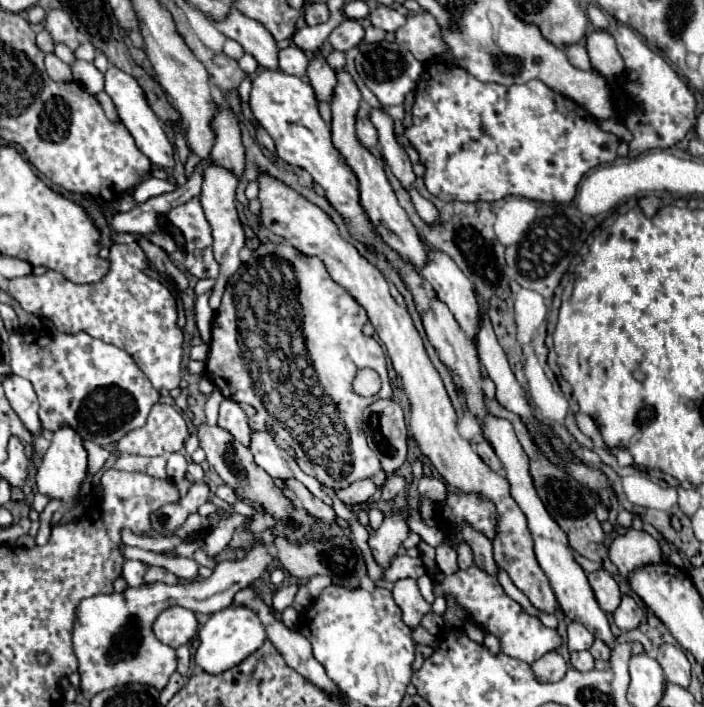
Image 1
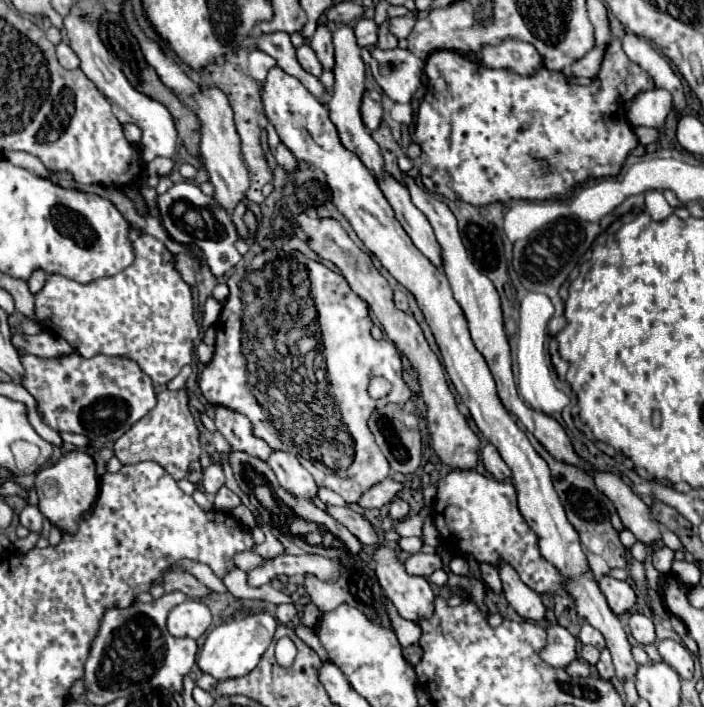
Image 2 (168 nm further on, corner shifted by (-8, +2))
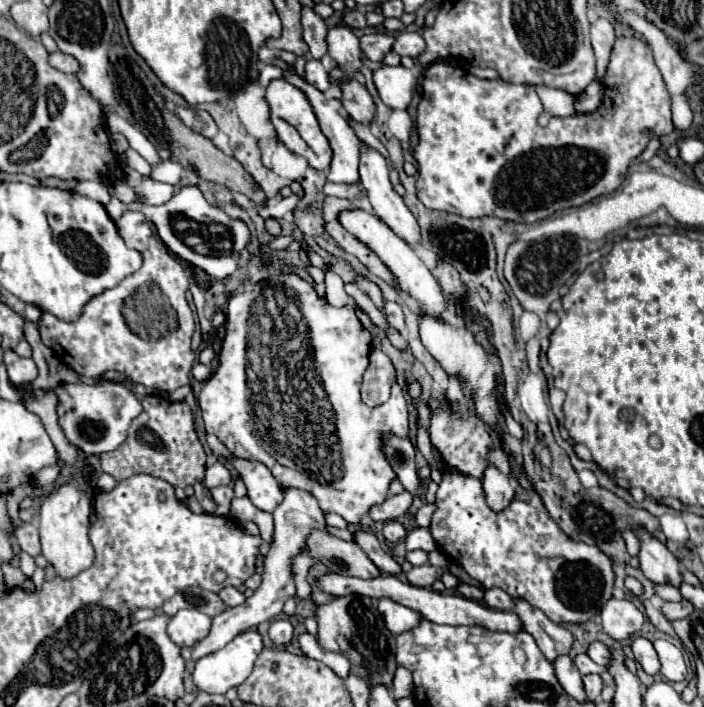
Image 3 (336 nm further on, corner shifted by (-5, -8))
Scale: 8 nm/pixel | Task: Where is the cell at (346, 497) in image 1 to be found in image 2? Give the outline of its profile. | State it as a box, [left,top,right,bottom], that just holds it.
[358,479,404,509]

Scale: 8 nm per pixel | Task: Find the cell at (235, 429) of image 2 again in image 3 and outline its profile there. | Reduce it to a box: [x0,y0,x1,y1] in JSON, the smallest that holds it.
[231,457,281,511]

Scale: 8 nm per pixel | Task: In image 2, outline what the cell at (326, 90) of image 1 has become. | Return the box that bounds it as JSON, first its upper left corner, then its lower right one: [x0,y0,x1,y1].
[310,25,334,69]

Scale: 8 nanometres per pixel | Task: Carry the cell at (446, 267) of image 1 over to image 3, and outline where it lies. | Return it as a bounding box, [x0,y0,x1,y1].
[359,145,421,247]

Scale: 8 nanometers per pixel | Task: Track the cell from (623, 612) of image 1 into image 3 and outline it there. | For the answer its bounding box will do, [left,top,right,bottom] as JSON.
[631,637,659,675]

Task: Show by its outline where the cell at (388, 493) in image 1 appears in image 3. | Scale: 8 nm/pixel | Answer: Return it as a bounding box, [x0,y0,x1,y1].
[383,521,407,543]

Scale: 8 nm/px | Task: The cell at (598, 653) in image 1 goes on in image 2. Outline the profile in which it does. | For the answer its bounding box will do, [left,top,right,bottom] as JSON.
[596,649,614,681]

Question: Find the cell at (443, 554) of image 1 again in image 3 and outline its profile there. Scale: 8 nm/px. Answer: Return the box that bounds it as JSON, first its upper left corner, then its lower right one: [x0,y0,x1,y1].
[457,583,483,601]

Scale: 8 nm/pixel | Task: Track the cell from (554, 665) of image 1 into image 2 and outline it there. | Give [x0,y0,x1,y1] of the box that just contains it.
[566,661,594,677]

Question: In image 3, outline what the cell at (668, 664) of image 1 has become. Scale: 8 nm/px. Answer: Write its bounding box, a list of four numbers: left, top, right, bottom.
[653,639,687,681]

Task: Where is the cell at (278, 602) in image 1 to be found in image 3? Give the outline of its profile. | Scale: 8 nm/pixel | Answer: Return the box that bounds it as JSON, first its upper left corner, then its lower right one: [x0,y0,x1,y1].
[269,619,293,647]

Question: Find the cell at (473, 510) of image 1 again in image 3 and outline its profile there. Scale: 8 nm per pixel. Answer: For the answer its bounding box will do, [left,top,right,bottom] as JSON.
[429,471,615,623]

